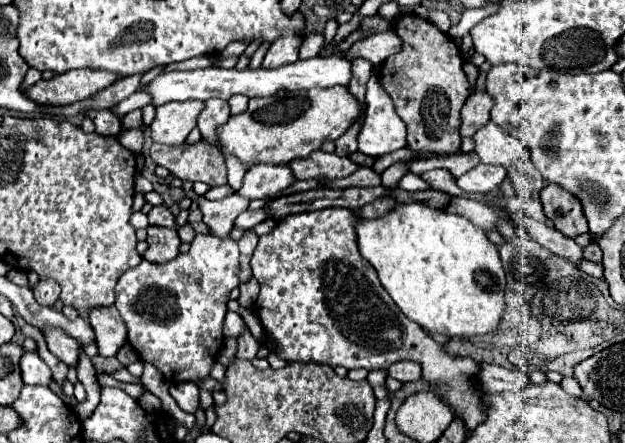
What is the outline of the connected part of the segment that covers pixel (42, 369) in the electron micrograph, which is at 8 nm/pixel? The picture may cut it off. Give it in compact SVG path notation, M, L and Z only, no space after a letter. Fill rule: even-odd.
M24 351L20 359L20 369L24 383L28 385L48 385L52 379L48 365L38 357L36 351Z

